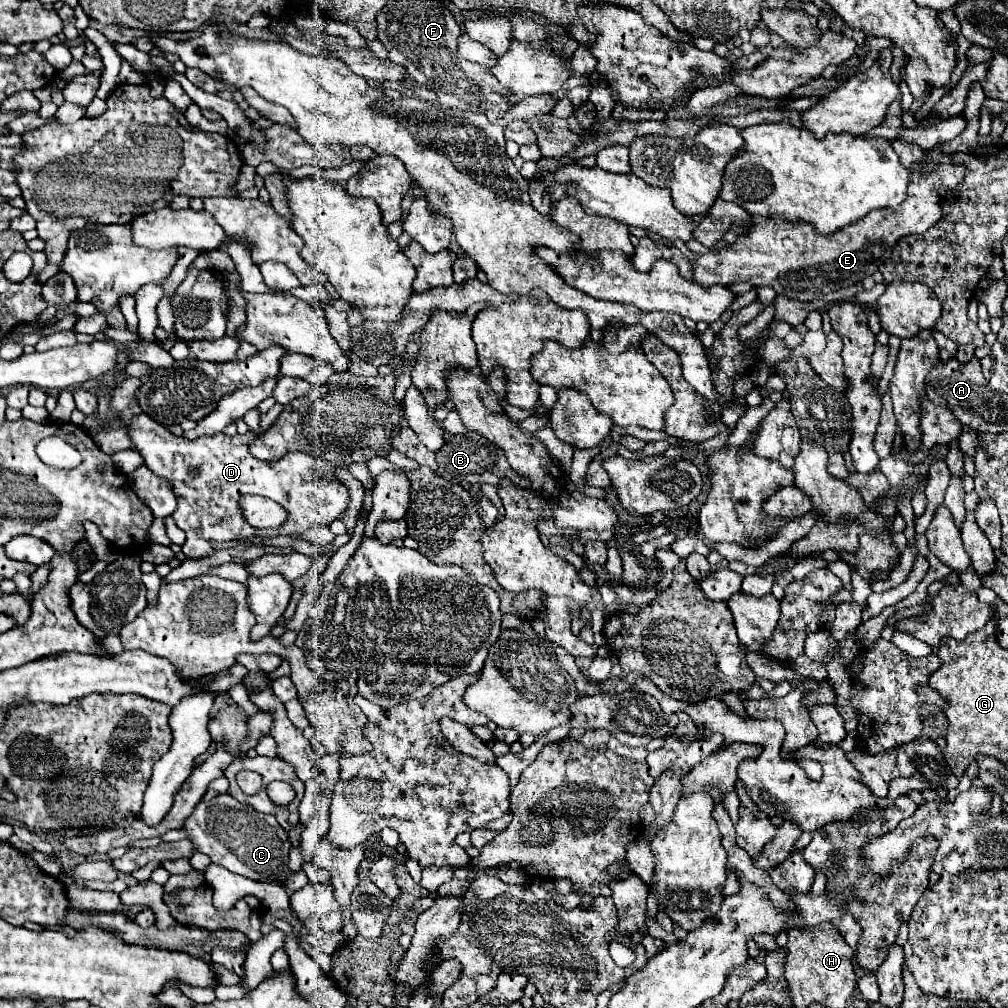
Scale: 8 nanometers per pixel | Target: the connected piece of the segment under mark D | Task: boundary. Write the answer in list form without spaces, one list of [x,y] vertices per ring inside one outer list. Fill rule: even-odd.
[[[135,414],[127,434],[133,448],[145,458],[147,468],[173,482],[179,502],[173,520],[187,534],[183,552],[189,558],[201,558],[207,554],[211,550],[209,542],[227,542],[249,536],[272,538],[283,534],[305,534],[313,524],[331,524],[349,502],[349,490],[339,480],[315,476],[315,468],[323,468],[325,474],[329,474],[329,464],[315,460],[311,454],[289,452],[277,462],[253,458],[249,454],[249,444],[257,438],[253,432],[247,432],[245,436],[227,436],[219,432],[191,442],[183,436],[171,434],[147,414]],[[191,468],[197,468],[199,474],[191,476]],[[245,494],[259,494],[279,502],[287,510],[287,522],[279,528],[251,528],[239,508],[239,498]]]

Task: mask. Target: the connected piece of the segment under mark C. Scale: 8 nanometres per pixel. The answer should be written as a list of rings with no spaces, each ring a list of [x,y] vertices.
[[[229,794],[217,796],[209,802],[199,802],[193,814],[183,822],[181,830],[187,832],[187,840],[191,840],[197,852],[207,854],[213,864],[219,864],[239,876],[259,882],[269,882],[271,878],[285,882],[287,874],[293,874],[287,868],[291,842],[275,816],[259,814],[253,808],[233,800]]]

